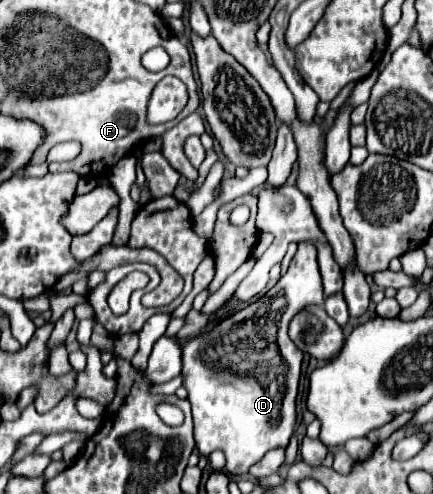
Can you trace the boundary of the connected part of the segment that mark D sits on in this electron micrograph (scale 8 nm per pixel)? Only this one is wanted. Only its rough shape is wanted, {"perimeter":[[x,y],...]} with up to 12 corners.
{"perimeter":[[316,246],[182,344],[196,448],[246,474],[294,434]]}

